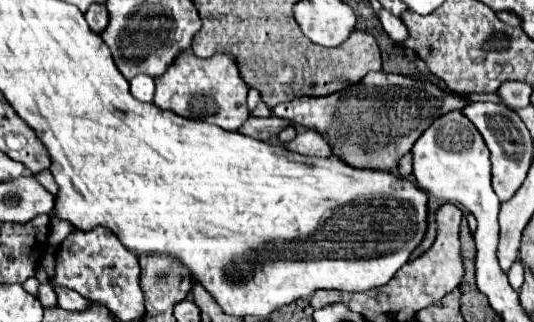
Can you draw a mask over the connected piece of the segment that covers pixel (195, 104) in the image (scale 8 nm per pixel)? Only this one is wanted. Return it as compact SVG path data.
M182 51L164 75L156 77L154 105L170 109L186 119L214 123L226 131L238 131L238 127L250 117L246 107L248 85L242 81L236 59L230 53L214 53L212 57L196 57L194 53Z

